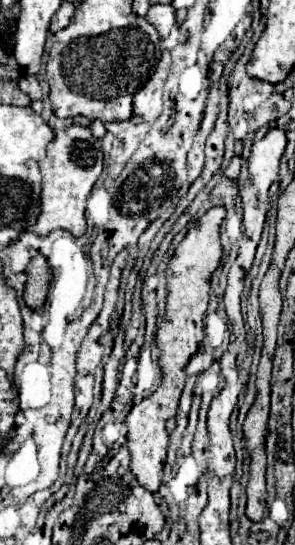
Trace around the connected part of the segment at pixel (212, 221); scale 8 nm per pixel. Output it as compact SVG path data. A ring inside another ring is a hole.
M212 207L204 213L194 227L186 233L186 237L176 247L168 269L166 269L166 285L168 285L168 299L166 299L166 317L156 333L156 343L160 349L160 369L162 369L162 383L160 387L146 397L140 405L134 405L126 417L128 425L128 447L130 447L130 471L136 475L138 483L146 491L158 491L162 483L162 471L166 463L166 447L168 447L168 429L166 423L176 417L180 393L186 381L184 367L188 365L190 357L198 353L202 339L204 339L204 313L208 307L210 295L210 277L218 269L222 259L222 245L220 245L220 225L226 211L222 207Z

